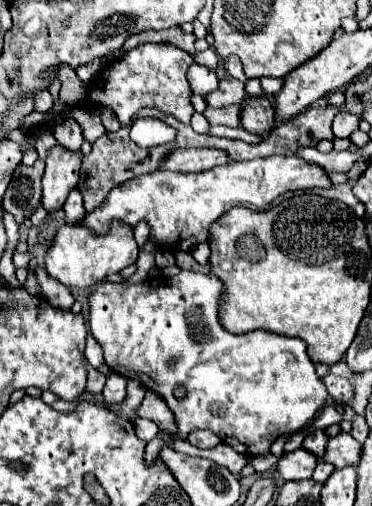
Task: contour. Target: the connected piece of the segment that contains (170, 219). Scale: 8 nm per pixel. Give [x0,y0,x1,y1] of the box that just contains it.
[82,156,334,250]

